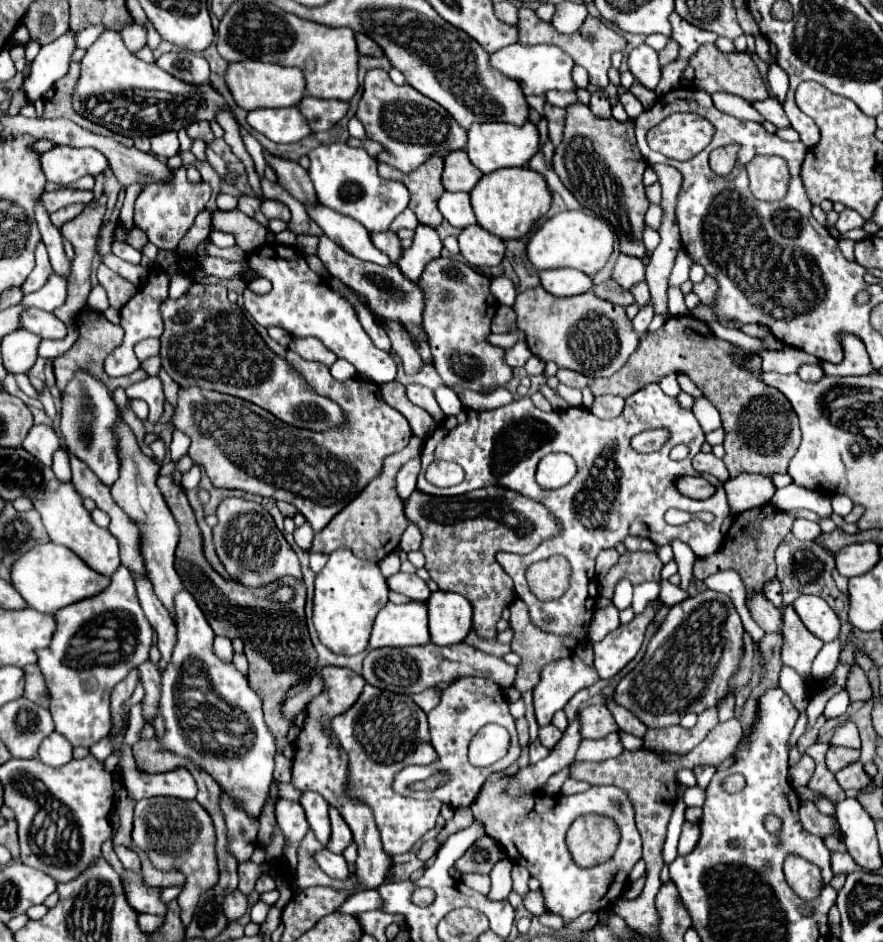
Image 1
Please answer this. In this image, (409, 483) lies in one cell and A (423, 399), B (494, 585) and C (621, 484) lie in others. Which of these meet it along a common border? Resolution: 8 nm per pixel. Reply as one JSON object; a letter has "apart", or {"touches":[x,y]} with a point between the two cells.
{"A":"apart","B":{"touches":[409,496]},"C":{"touches":[418,473]}}

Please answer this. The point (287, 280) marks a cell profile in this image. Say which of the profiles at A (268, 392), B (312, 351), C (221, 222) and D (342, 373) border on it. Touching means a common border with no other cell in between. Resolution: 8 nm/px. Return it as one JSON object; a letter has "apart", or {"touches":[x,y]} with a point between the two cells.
{"A":{"touches":[248,315]},"B":{"touches":[320,341]},"C":{"touches":[257,250]},"D":{"touches":[349,363]}}

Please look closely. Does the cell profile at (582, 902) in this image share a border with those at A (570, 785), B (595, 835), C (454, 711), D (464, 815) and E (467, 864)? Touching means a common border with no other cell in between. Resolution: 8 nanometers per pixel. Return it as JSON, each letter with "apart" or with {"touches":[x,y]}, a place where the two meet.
{"A":{"touches":[569,794]},"B":{"touches":[616,845]},"C":{"touches":[477,793]},"D":{"touches":[471,813]},"E":{"touches":[498,843]}}

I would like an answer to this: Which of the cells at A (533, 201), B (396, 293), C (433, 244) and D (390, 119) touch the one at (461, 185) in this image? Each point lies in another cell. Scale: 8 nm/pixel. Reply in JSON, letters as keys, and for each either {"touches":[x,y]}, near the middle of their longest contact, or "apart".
{"A":{"touches":[477,183]},"B":"apart","C":"apart","D":{"touches":[453,151]}}

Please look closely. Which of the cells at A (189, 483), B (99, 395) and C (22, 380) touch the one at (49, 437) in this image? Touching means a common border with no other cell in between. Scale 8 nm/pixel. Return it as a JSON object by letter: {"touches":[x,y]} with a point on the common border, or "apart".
{"A":"apart","B":{"touches":[60,436]},"C":"apart"}

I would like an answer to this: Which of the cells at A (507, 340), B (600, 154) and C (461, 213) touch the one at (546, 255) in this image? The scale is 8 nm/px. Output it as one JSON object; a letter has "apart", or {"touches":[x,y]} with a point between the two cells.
{"A":"apart","B":{"touches":[614,231]},"C":"apart"}

